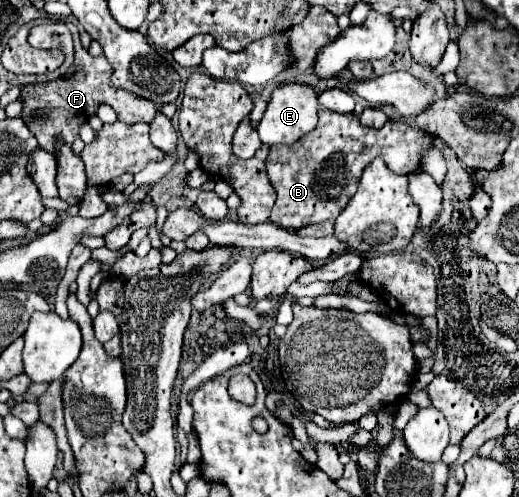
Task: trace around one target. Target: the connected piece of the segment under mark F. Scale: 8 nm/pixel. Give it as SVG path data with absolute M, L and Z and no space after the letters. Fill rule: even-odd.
M69 22L70 32L73 36L75 60L71 66L71 72L65 74L63 78L51 80L51 82L35 82L35 84L25 84L21 88L21 118L27 124L27 128L35 134L39 146L43 150L47 150L49 154L57 156L57 144L59 140L63 140L65 144L73 146L73 140L79 136L79 128L83 124L87 124L87 120L91 116L97 114L97 108L101 104L111 106L117 112L117 118L123 122L147 122L151 124L155 114L157 114L157 104L143 100L143 98L135 98L135 94L127 94L115 86L111 86L109 76L111 76L111 66L109 62L101 56L93 58L89 56L89 68L87 68L87 50L81 46L78 28ZM75 36L77 42L75 42Z

